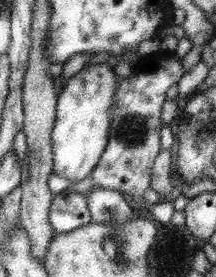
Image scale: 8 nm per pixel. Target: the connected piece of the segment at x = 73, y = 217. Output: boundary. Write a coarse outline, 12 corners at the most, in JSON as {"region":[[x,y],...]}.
{"region":[[86,195],[52,196],[48,217],[57,234],[92,220]]}

